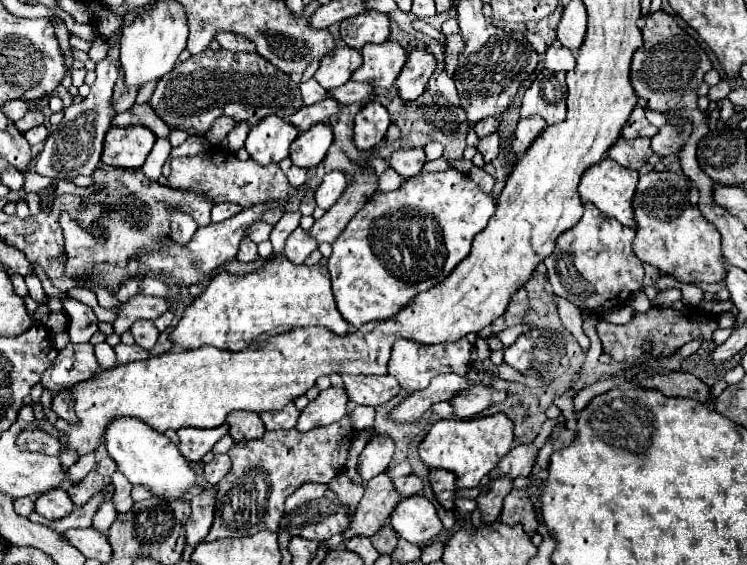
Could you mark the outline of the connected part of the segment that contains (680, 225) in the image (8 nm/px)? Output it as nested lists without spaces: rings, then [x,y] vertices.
[[[669,170],[641,174],[633,196],[633,212],[637,222],[633,252],[641,262],[657,266],[683,284],[725,280],[721,234],[703,218],[701,210],[689,202],[689,184],[683,174]]]

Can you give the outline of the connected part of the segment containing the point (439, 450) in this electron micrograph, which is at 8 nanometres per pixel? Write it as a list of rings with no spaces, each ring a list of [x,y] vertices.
[[[491,414],[469,420],[439,420],[419,444],[419,458],[429,468],[443,468],[455,474],[457,488],[475,488],[511,450],[513,422],[505,414]]]

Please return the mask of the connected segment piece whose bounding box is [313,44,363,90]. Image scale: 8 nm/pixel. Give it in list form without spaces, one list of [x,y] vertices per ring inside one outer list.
[[[339,44],[321,60],[321,66],[313,78],[325,90],[331,90],[331,88],[343,86],[351,78],[351,74],[361,66],[361,62],[363,60],[361,60],[359,50],[353,50],[349,46]]]

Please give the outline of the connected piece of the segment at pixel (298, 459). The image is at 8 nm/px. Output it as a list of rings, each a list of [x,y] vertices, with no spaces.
[[[347,414],[339,422],[309,432],[299,432],[291,428],[265,432],[259,440],[237,442],[229,450],[233,468],[217,484],[219,492],[215,520],[205,540],[211,542],[219,538],[241,538],[257,534],[261,530],[277,532],[285,498],[305,482],[327,484],[333,476],[337,476],[343,470],[345,460],[349,456],[353,434],[355,432]]]

